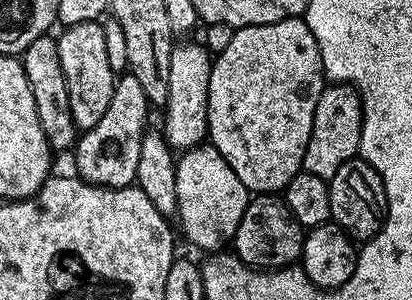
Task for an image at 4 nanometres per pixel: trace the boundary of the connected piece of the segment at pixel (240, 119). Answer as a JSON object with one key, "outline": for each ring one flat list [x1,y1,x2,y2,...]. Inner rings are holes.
{"outline":[[302,18,282,19,276,23,265,25,253,25,252,27,240,27,236,30,233,41,229,41,228,47,220,55,214,56,209,77,209,117,207,118,207,134,209,143,215,147,221,157,229,163,229,168,237,173,237,177,246,185,251,193,279,193,293,181,298,171,303,170,303,158,305,157,305,145,309,145,309,137,313,129,313,113,317,109,317,101,321,97,325,86,323,62,321,53,317,49,317,41,309,29,309,25]]}

